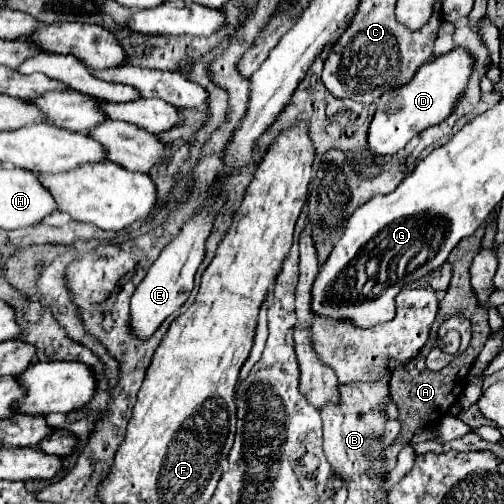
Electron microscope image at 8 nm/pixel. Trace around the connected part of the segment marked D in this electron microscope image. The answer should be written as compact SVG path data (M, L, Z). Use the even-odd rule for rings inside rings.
M455 48L449 54L427 62L423 68L415 72L415 76L407 84L387 90L377 100L377 110L367 130L369 152L375 158L393 156L399 150L403 150L413 136L417 136L429 126L443 122L451 114L461 92L465 90L469 76L471 76L471 56L463 48Z

